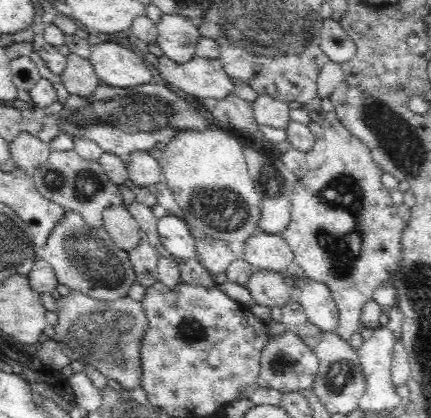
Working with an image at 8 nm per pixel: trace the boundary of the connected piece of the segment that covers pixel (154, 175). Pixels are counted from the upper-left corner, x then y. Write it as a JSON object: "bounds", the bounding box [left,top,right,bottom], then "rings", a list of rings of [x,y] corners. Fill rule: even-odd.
{"bounds":[127,151,162,188],"rings":[[[134,151],[127,163],[128,178],[139,187],[146,188],[162,180],[160,163],[149,151]]]}

